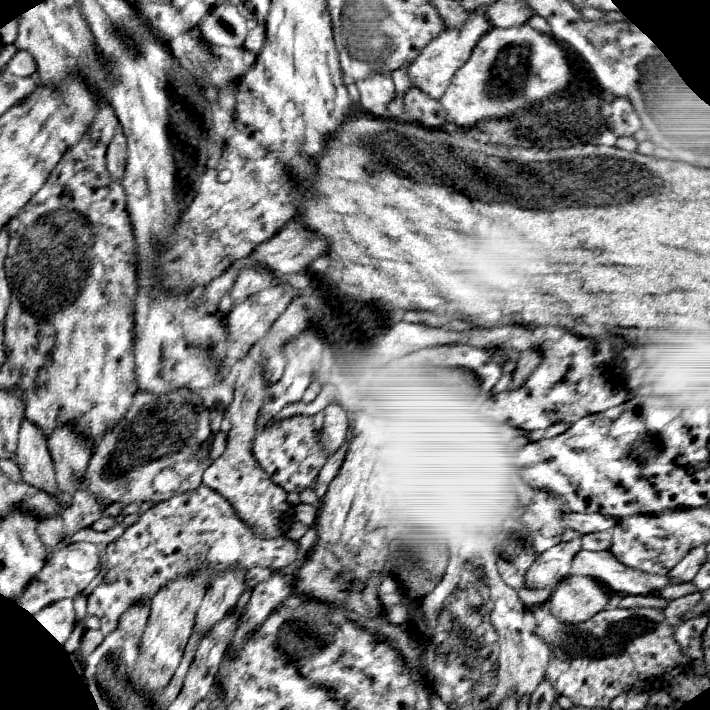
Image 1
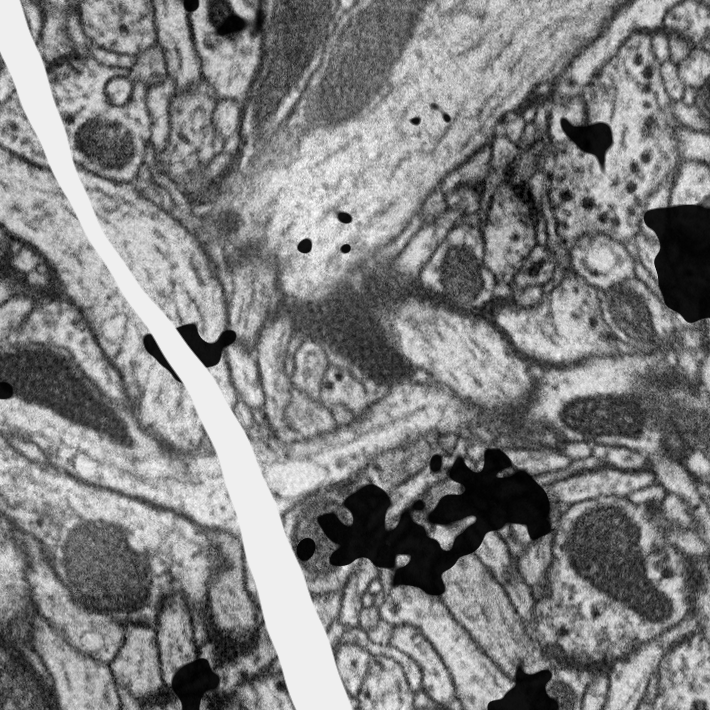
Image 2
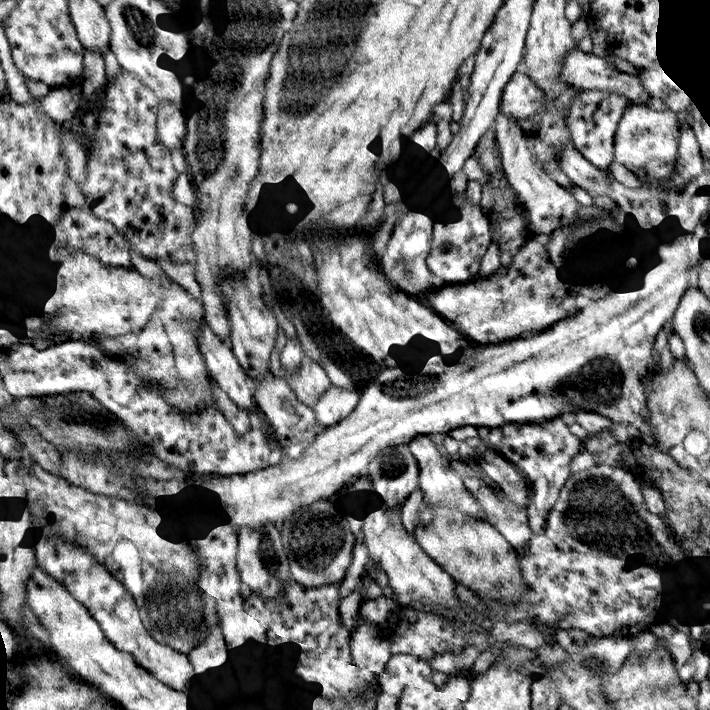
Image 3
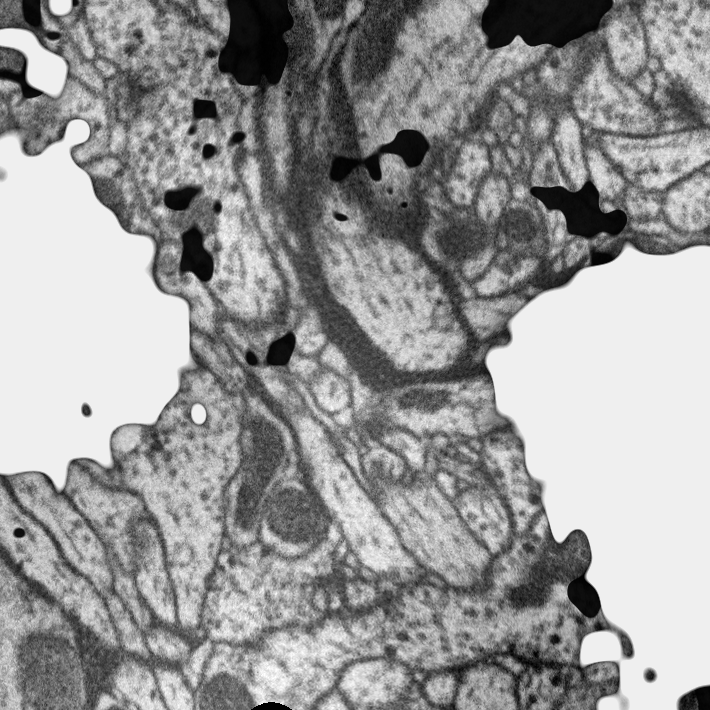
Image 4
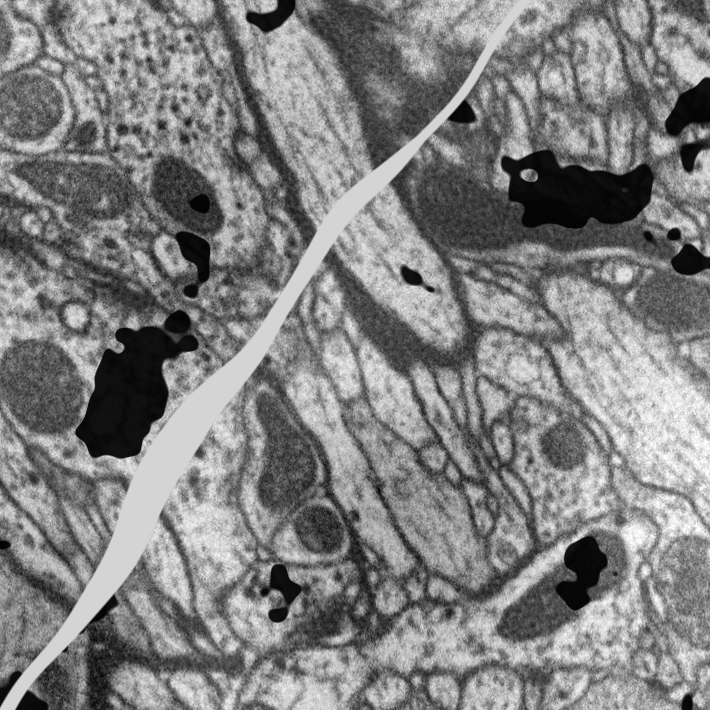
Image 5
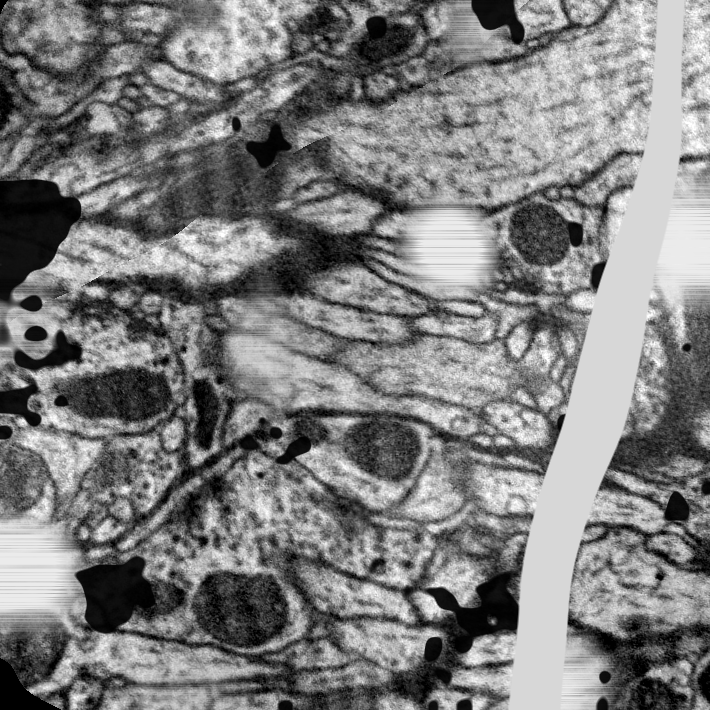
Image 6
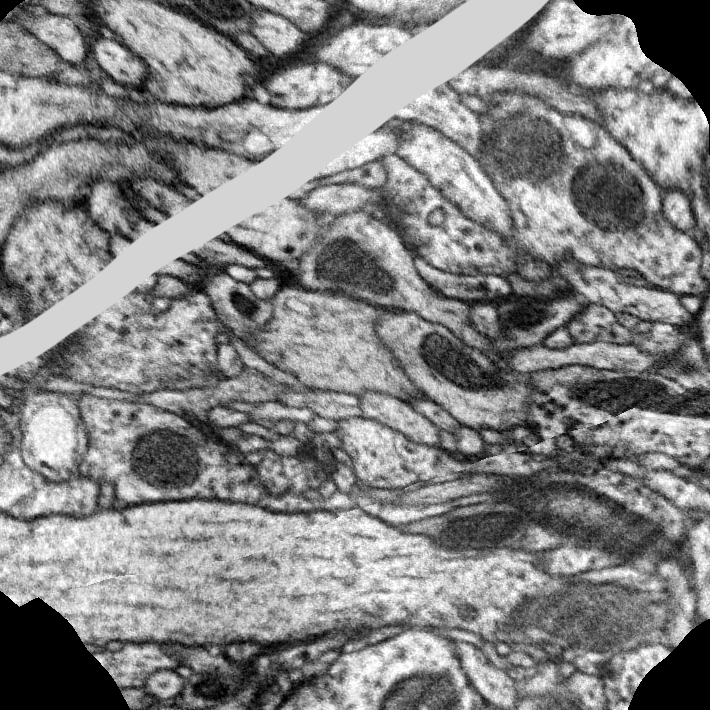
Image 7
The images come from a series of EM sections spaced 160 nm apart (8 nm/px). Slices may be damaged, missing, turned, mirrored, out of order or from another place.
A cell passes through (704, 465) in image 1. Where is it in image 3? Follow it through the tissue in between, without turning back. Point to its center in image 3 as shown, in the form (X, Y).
(549, 40)

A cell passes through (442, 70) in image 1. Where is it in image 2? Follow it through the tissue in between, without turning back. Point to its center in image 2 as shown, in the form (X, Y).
(173, 13)

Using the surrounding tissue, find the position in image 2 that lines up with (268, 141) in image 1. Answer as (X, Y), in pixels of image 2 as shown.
(121, 317)

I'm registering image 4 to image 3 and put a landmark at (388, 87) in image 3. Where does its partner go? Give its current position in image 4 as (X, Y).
(427, 100)

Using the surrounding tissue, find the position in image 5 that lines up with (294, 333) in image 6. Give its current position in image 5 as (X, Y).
(338, 325)

